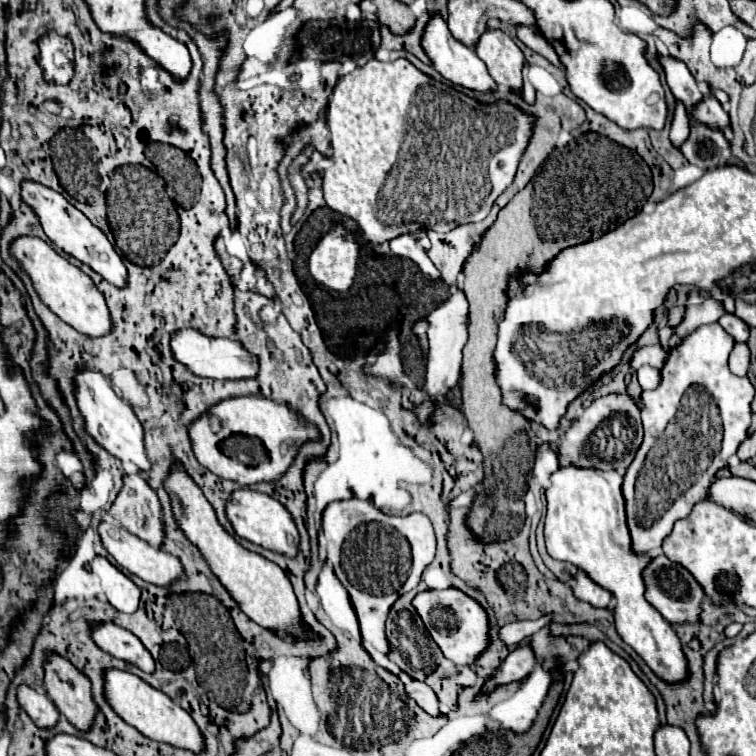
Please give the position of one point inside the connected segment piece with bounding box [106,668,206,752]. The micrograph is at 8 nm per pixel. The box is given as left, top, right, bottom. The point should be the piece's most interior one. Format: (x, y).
(149, 710)

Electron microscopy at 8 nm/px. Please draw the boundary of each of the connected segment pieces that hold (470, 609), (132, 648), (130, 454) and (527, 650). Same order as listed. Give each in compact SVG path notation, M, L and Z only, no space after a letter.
M456 588L448 590L426 590L414 598L414 608L422 616L426 630L440 646L442 654L452 660L456 666L470 666L478 660L482 652L486 652L490 640L490 622L486 610L470 596Z
M108 622L108 624L96 626L92 630L92 638L102 650L110 652L112 656L138 666L146 674L154 674L154 668L156 668L154 658L132 632Z
M82 370L78 372L78 376L74 378L76 384L76 398L78 398L78 406L80 412L84 416L84 424L88 434L100 444L104 446L112 456L116 456L122 462L134 462L140 470L148 472L150 460L146 456L146 446L144 446L144 432L142 432L142 424L136 418L134 410L114 394L110 380L106 376L90 376L90 370Z
M530 644L526 646L518 646L514 652L508 654L508 658L502 662L502 674L492 676L484 690L492 690L496 684L510 684L514 680L522 680L530 674L530 668L534 668L536 664L536 656L534 650L530 648Z

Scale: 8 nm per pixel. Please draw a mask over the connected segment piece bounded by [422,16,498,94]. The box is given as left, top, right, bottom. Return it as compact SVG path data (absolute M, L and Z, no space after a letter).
M440 16L430 18L430 24L426 26L424 38L422 38L422 46L426 50L426 54L430 56L430 60L434 62L434 68L446 78L450 80L454 86L462 86L466 90L474 90L474 92L490 92L494 94L498 90L496 82L492 80L492 76L486 70L486 64L476 56L474 50L466 48L464 44L460 44L448 30L446 22Z

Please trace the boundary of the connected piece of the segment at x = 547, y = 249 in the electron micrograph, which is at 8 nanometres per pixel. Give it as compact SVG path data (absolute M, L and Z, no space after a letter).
M588 132L580 136L562 156L554 152L542 168L536 172L536 176L528 182L528 186L518 192L512 202L502 208L498 220L490 226L480 252L476 252L464 274L464 292L470 302L470 326L468 326L468 342L464 348L464 360L462 360L462 412L468 420L468 426L476 434L476 444L480 446L484 458L486 458L486 470L490 472L490 478L486 482L492 482L492 486L484 494L484 504L472 506L472 514L468 518L470 528L474 534L478 534L480 540L492 542L492 540L508 540L510 530L520 520L520 512L524 512L524 492L528 488L528 474L534 466L534 448L530 444L528 432L534 432L534 424L522 414L514 412L502 402L502 392L496 384L496 362L494 362L494 348L498 340L498 324L502 322L504 310L506 310L506 288L510 282L510 276L516 276L518 272L544 272L546 264L562 252L562 248L570 248L574 244L584 244L586 240L596 240L598 236L606 234L610 228L616 228L616 224L622 224L622 220L628 220L636 216L648 196L652 194L652 174L648 164L632 150L608 140L606 136Z

